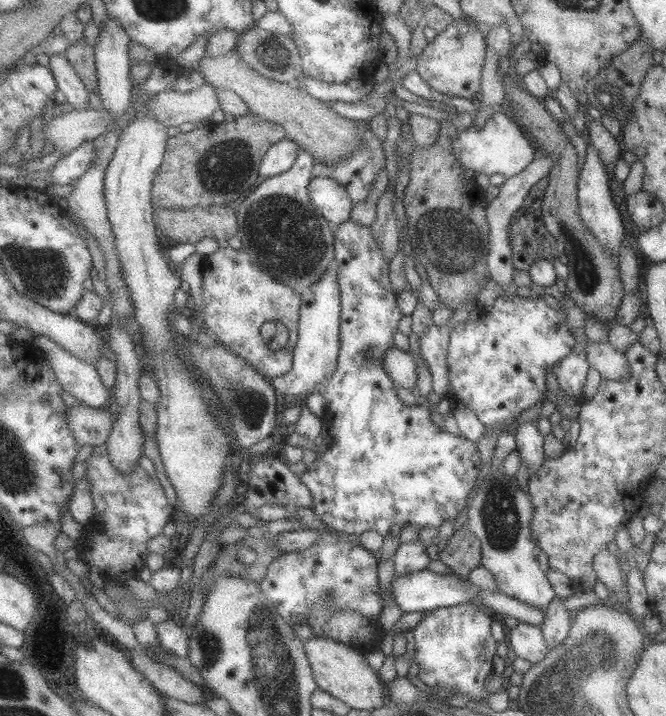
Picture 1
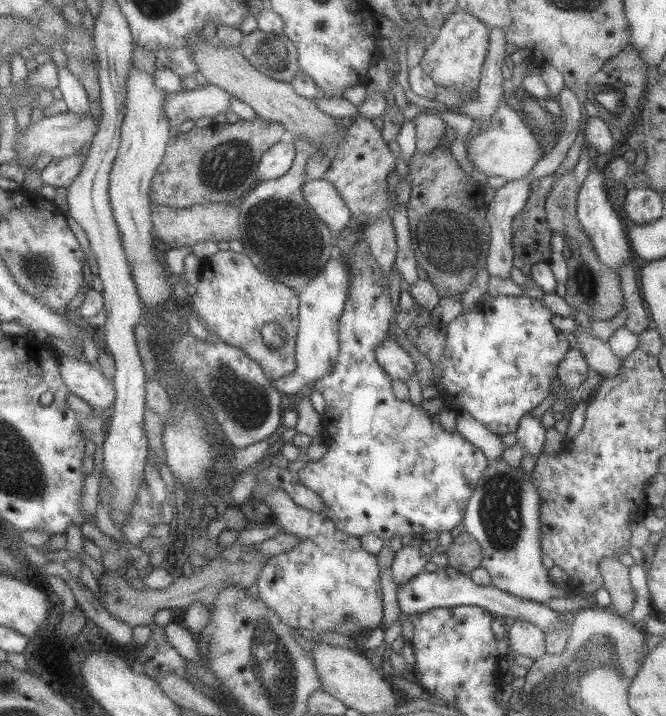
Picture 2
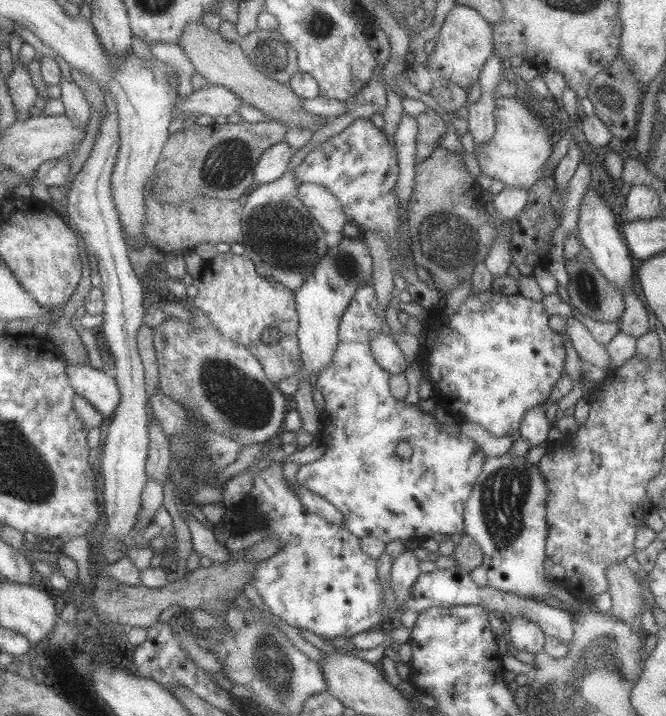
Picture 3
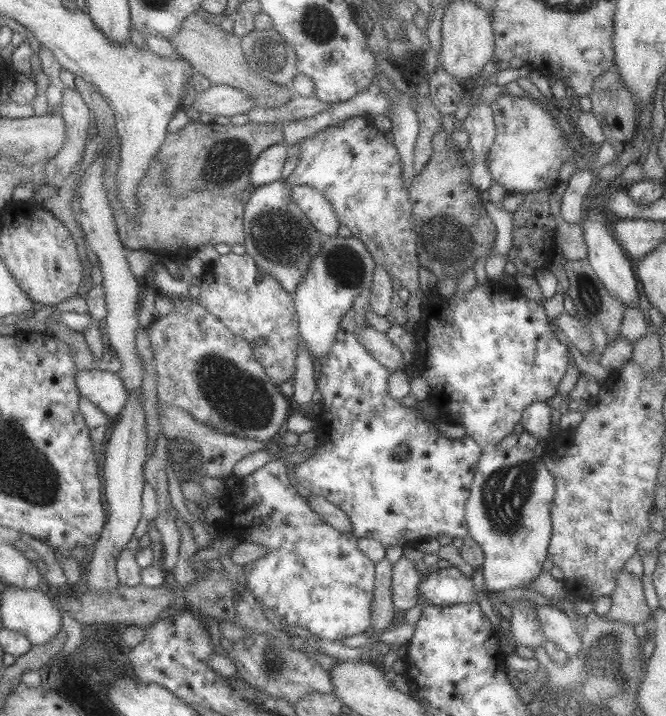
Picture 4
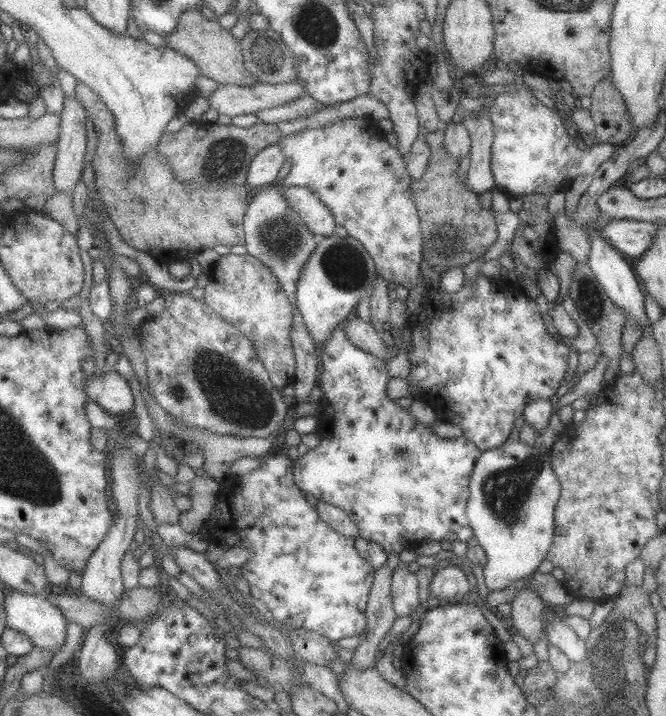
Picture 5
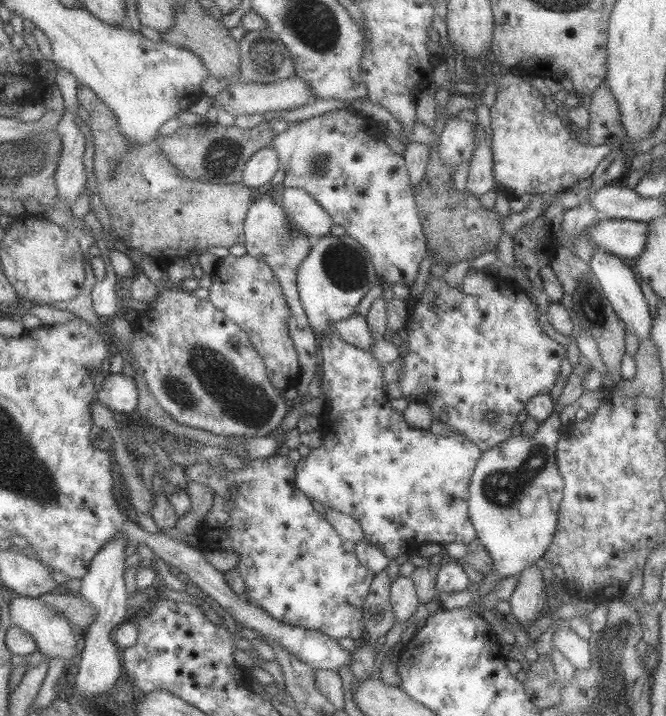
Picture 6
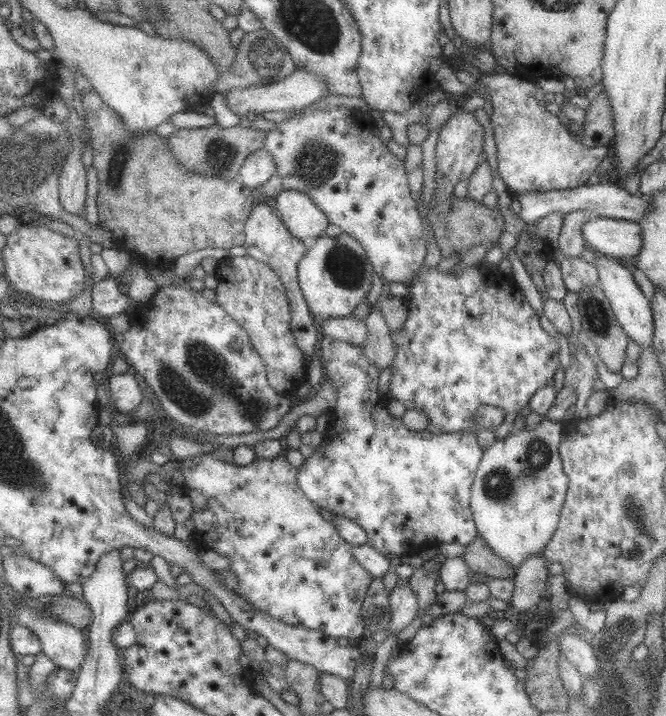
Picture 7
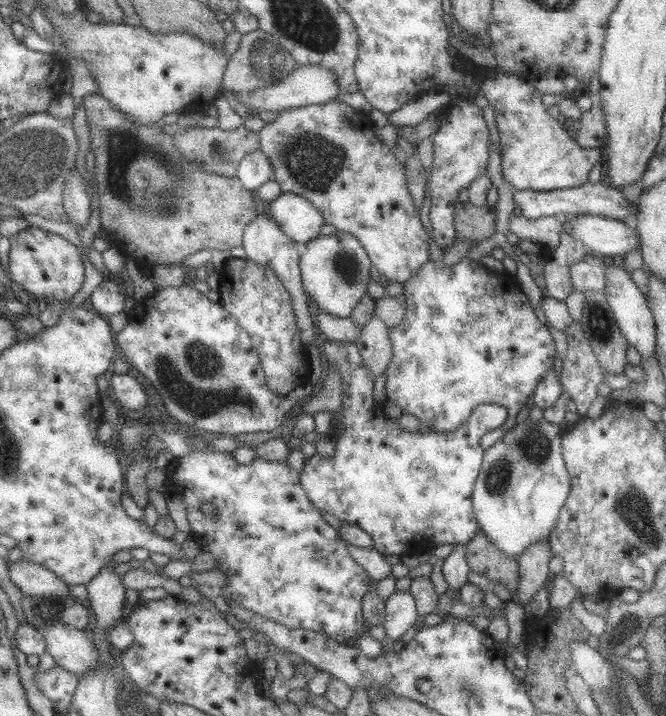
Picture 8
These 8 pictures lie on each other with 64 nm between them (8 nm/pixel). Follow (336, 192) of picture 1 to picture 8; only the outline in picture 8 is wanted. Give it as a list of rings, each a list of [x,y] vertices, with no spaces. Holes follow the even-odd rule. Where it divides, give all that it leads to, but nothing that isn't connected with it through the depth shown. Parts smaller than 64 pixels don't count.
[[[281,192],[266,207],[270,216],[301,247],[320,237],[321,228],[327,224],[326,216],[311,200],[295,192]]]

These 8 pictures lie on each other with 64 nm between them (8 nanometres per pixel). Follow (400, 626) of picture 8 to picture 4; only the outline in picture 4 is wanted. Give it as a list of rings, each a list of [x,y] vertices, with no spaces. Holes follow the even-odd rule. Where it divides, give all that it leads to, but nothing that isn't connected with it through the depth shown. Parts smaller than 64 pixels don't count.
[[[401,556],[392,566],[390,580],[391,600],[396,611],[405,613],[417,602],[417,586],[420,572],[414,568],[413,561]]]

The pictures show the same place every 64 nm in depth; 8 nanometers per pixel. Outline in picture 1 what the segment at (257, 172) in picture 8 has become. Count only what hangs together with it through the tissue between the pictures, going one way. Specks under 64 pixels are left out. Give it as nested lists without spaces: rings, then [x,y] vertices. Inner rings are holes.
[[[289,137],[274,144],[262,160],[261,177],[263,179],[279,176],[293,168],[299,156],[300,144]]]

